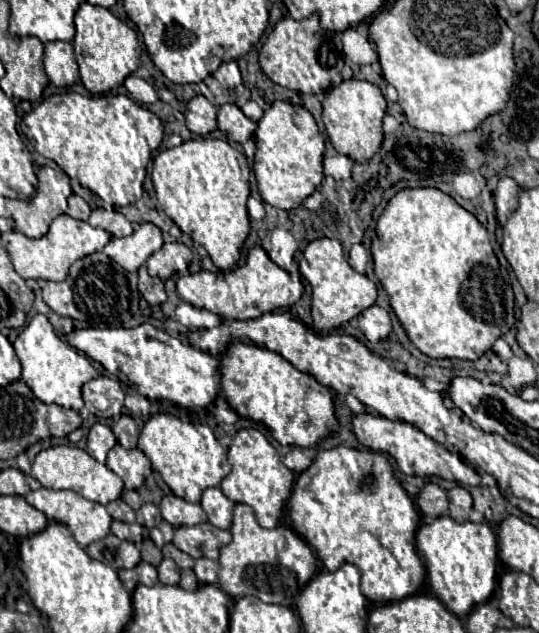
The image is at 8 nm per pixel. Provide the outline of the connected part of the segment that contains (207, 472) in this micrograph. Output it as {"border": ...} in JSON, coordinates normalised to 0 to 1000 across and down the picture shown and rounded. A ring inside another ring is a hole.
{"border":[[[286,654],[263,676],[256,708],[278,724],[282,739],[297,746],[315,774],[349,790],[371,793],[371,784],[390,768],[408,768],[412,755],[427,746],[419,708],[408,705],[393,676],[371,667],[345,667],[323,654]]]}

